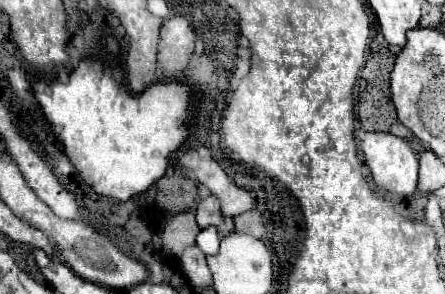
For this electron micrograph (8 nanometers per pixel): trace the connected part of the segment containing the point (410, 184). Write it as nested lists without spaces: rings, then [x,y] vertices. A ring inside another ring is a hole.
[[[366,133],[362,139],[362,151],[366,165],[372,171],[372,179],[380,189],[392,191],[402,197],[410,197],[416,191],[418,181],[418,155],[412,151],[410,141],[392,133]]]

